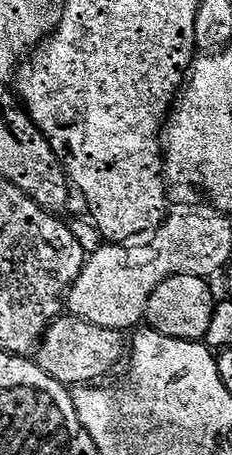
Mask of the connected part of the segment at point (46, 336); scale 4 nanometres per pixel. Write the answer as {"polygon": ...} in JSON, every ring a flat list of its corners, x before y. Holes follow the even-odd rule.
{"polygon":[[59,316,43,331,34,351,34,361,60,387,74,388,98,383,125,358,125,334,89,324,74,316],[99,378,99,379,98,379]]}

